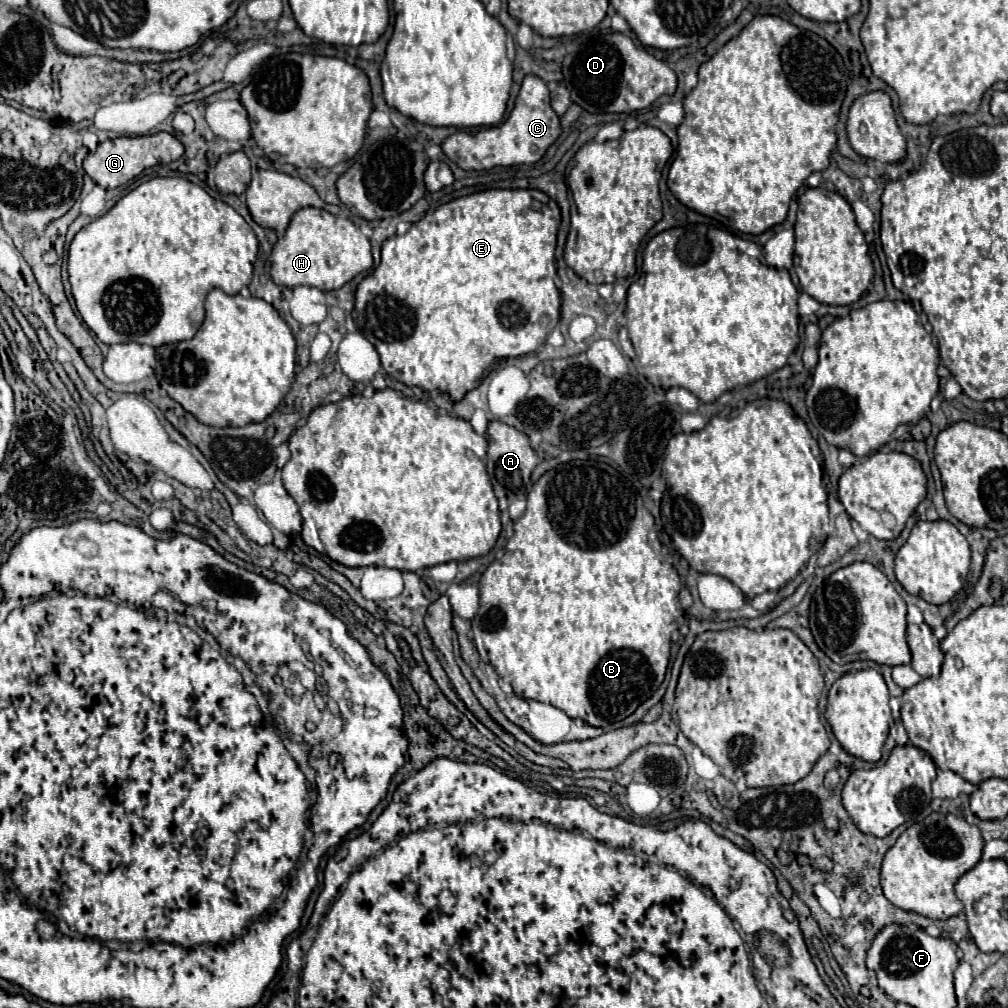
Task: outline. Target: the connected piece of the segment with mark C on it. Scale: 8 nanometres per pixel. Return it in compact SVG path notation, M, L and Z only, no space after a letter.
M528 74L522 82L516 106L510 112L508 120L498 126L482 128L476 134L456 132L442 142L442 152L464 170L488 170L494 166L516 166L516 164L534 164L562 134L560 118L550 106L550 92L542 78Z

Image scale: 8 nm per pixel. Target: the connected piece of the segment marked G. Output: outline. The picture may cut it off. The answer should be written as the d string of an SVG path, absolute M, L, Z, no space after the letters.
M158 132L152 136L122 136L114 140L104 140L98 144L98 150L88 154L84 160L86 174L102 188L116 188L138 176L142 170L156 166L156 164L168 164L172 160L178 160L184 154L184 146L166 132Z

